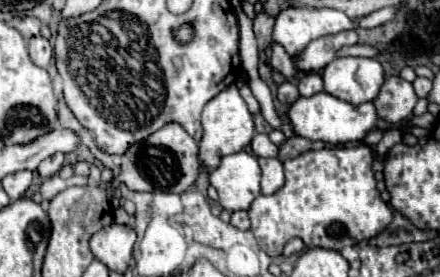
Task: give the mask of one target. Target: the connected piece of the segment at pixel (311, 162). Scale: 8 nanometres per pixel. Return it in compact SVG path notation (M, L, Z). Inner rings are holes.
M365 144L345 150L307 150L283 162L285 186L275 194L261 194L249 208L251 232L259 246L271 258L279 256L293 238L301 238L307 248L321 246L341 252L345 246L355 246L381 234L391 224L395 210L381 200L371 166L373 152Z

